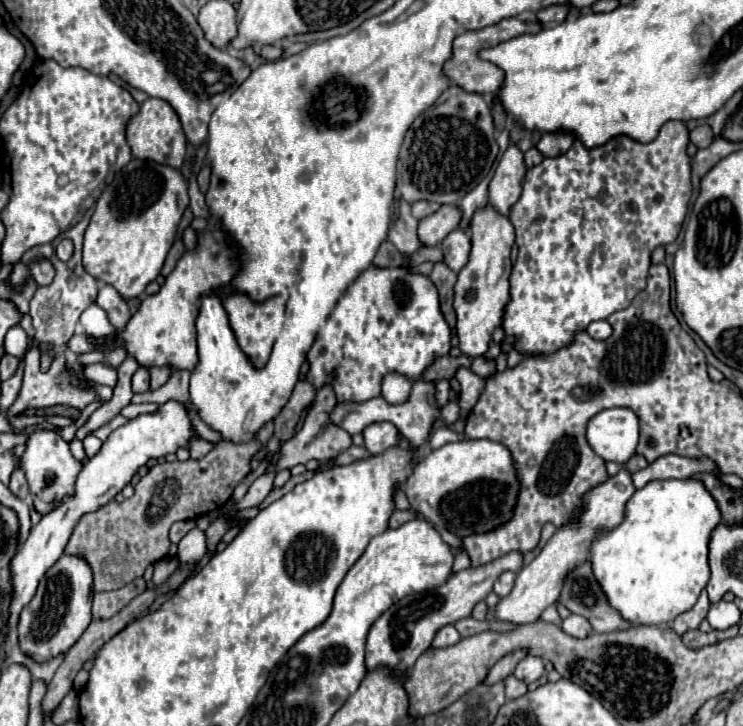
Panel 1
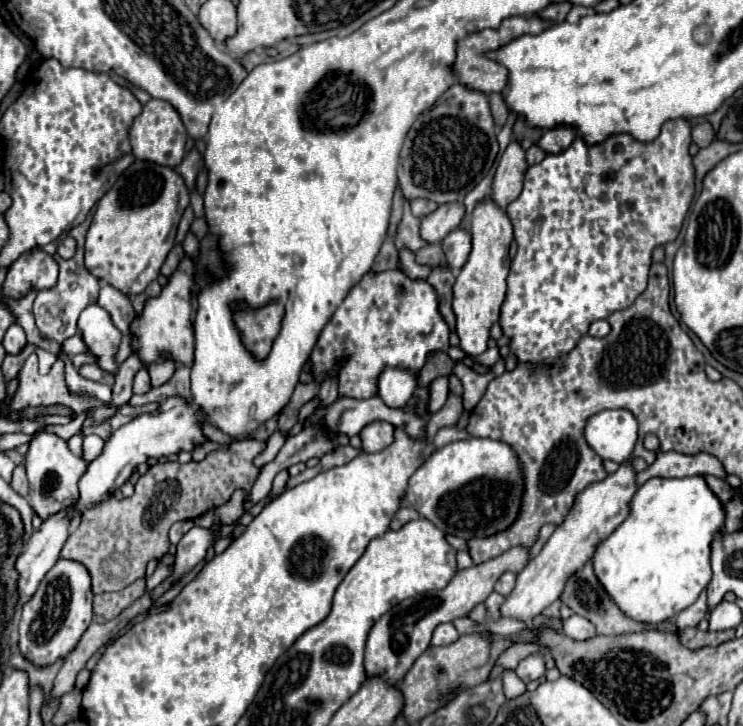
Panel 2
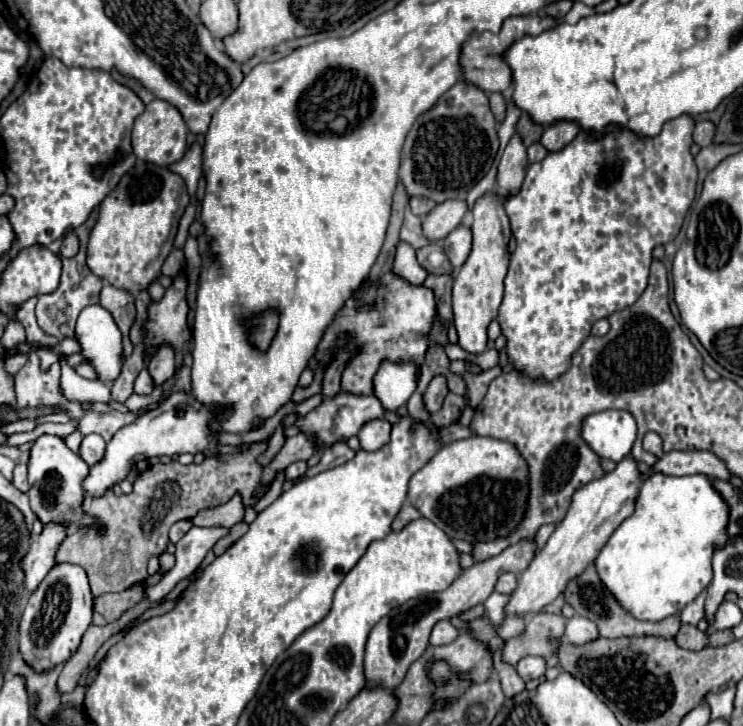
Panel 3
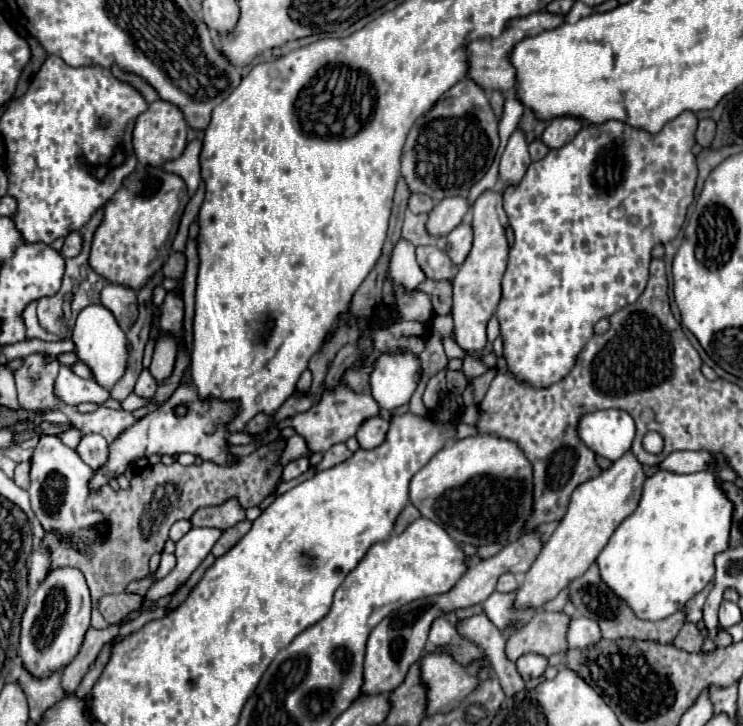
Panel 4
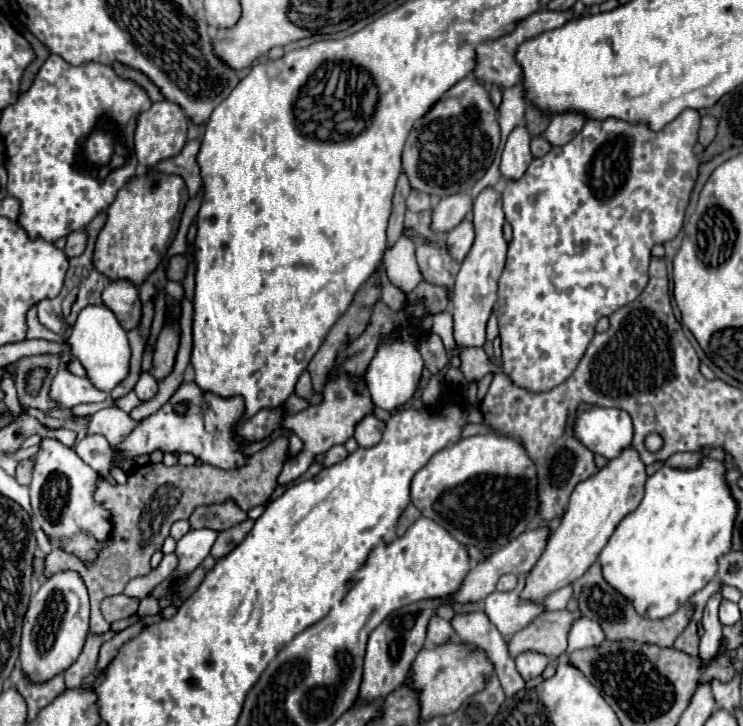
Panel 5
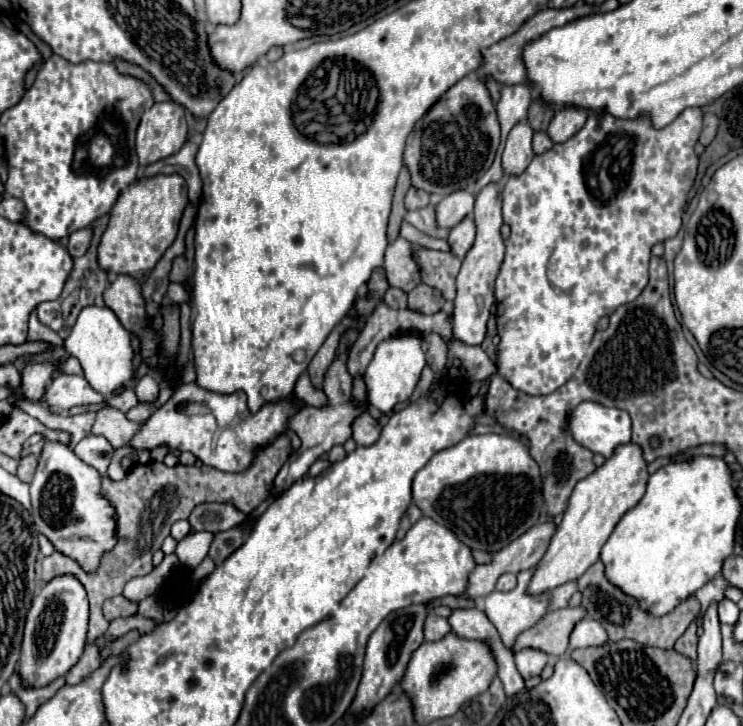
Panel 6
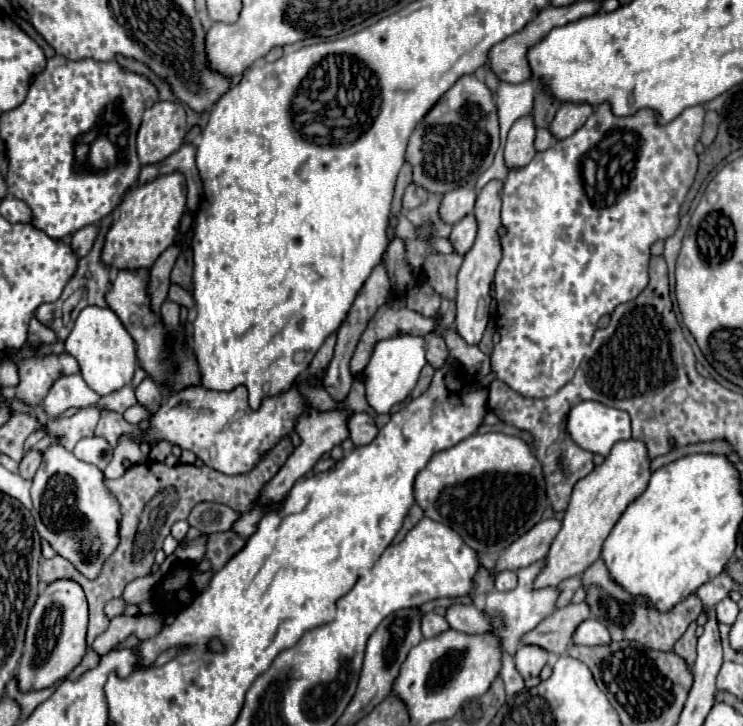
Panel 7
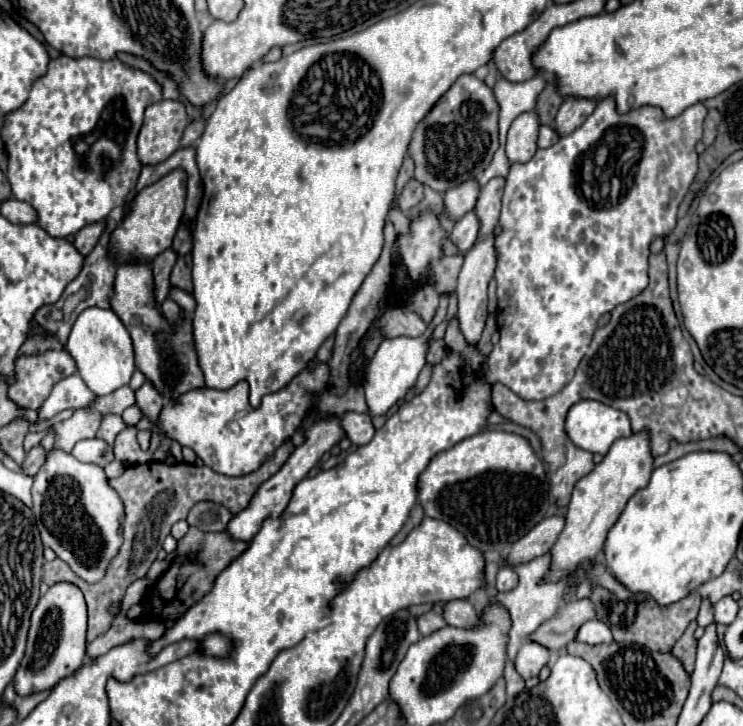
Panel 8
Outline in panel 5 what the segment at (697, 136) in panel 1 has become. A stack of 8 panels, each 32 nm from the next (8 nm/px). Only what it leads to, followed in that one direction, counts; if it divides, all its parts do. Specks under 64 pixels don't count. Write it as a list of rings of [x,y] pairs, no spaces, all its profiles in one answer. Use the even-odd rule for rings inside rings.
[[[704,116],[702,118],[702,126],[700,126],[700,130],[698,130],[698,142],[706,148],[712,140],[714,140],[714,136],[716,136],[716,118],[712,118],[712,116]]]

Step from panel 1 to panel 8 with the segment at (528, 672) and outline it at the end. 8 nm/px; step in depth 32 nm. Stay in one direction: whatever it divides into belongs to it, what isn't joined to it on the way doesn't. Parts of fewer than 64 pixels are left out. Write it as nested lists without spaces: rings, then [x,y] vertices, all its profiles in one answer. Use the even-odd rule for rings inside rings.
[[[526,642],[520,650],[518,650],[518,656],[514,660],[516,664],[516,670],[518,674],[526,680],[526,678],[532,678],[532,676],[538,676],[542,666],[548,662],[548,650],[536,642]]]

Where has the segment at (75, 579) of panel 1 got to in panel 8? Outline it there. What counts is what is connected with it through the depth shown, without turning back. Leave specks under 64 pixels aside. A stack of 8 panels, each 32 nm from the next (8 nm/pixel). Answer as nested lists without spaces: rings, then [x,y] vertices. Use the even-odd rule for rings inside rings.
[[[58,582],[40,596],[28,630],[26,652],[14,676],[16,692],[26,696],[54,688],[84,664],[86,656],[86,600],[82,590],[70,582]]]

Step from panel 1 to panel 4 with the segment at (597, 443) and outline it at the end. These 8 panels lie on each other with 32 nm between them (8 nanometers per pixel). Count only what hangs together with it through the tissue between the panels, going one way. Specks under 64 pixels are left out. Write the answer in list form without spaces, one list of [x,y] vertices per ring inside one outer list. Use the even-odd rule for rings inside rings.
[[[598,410],[582,416],[578,434],[592,452],[614,462],[630,450],[636,424],[624,410]]]

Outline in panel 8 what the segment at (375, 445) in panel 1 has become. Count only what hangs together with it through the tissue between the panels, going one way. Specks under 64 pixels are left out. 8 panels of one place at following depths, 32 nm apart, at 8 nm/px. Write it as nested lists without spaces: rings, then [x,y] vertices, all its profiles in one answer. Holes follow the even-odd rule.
[[[346,412],[342,416],[342,426],[346,430],[346,436],[354,446],[368,444],[372,436],[376,434],[376,428],[372,426],[372,418],[368,414],[358,414],[358,412]]]

